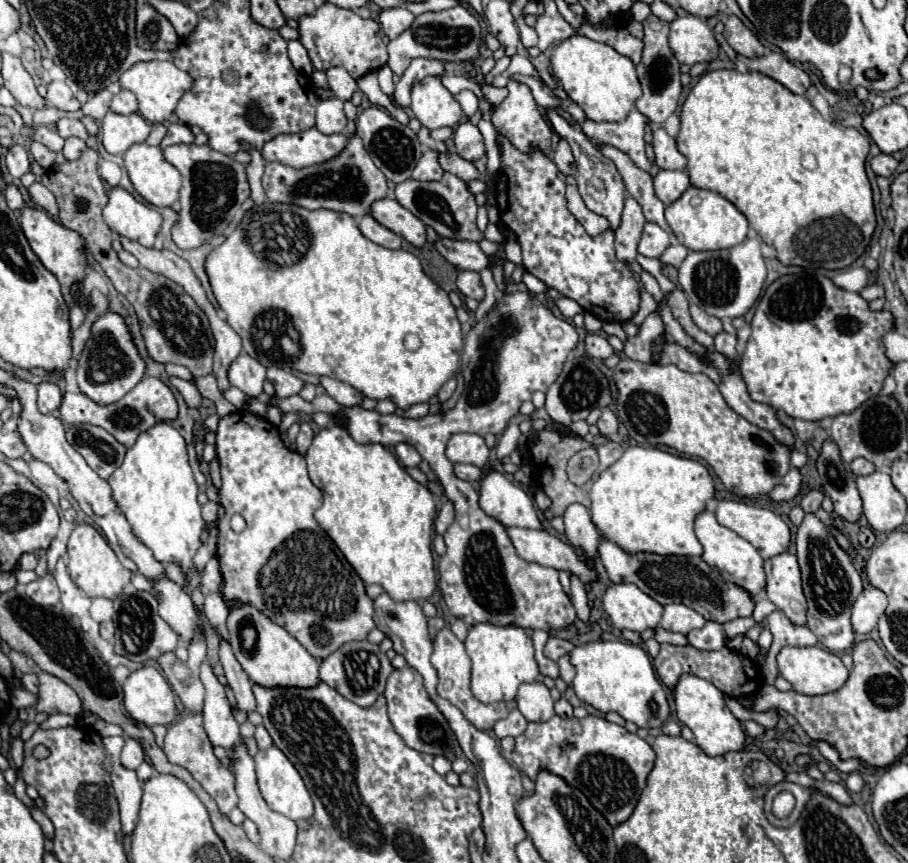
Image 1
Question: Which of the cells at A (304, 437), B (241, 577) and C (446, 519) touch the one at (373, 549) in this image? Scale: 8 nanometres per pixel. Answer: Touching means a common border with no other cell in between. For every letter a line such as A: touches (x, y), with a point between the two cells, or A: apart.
A: touches (310, 444)
B: touches (333, 540)
C: touches (434, 522)

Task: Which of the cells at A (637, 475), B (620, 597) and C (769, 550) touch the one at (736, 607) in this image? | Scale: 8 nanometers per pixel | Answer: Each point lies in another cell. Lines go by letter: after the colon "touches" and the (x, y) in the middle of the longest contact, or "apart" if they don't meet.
A: touches (647, 552)
B: touches (641, 590)
C: apart

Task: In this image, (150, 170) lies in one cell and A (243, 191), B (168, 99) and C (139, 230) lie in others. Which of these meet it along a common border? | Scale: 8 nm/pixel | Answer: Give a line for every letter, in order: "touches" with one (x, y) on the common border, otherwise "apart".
A: touches (177, 170)
B: apart
C: touches (143, 200)

